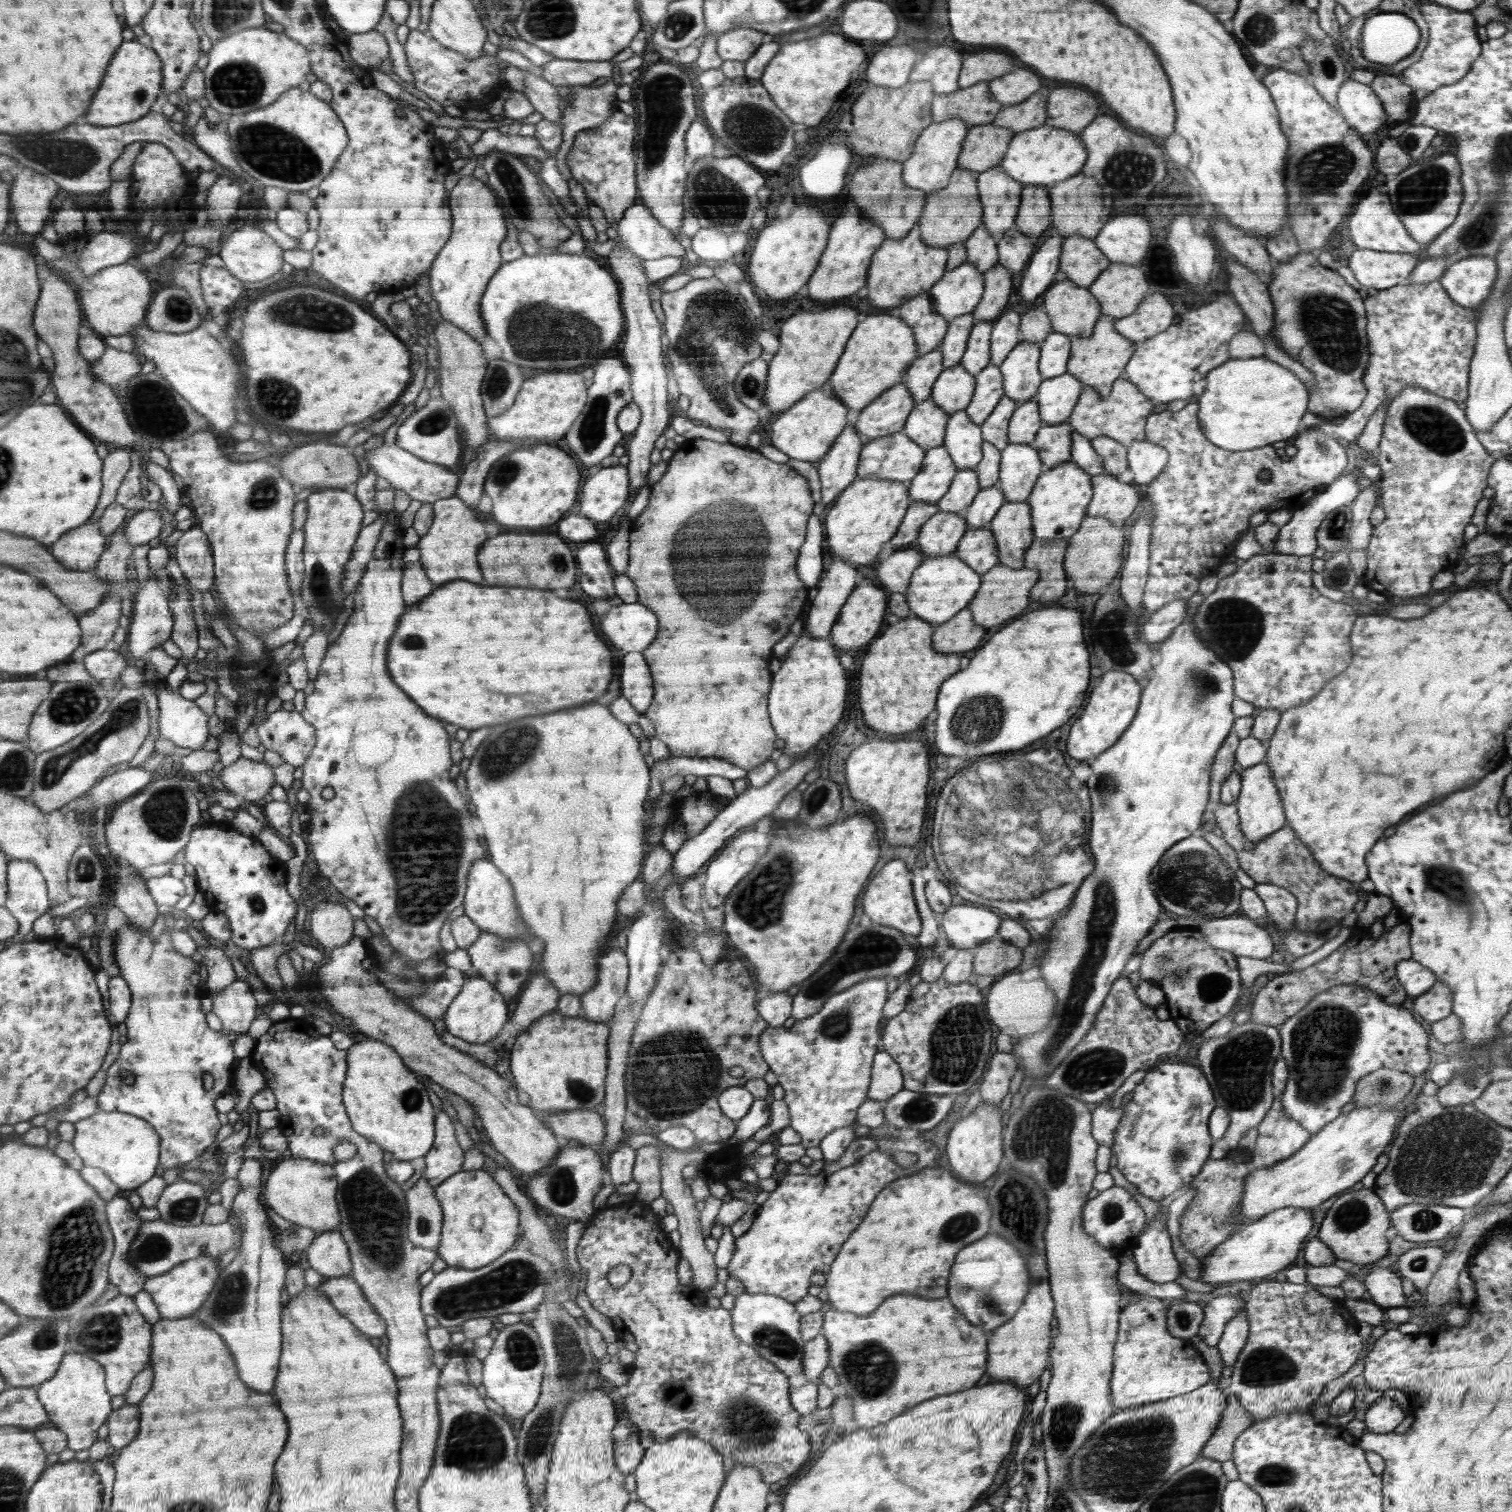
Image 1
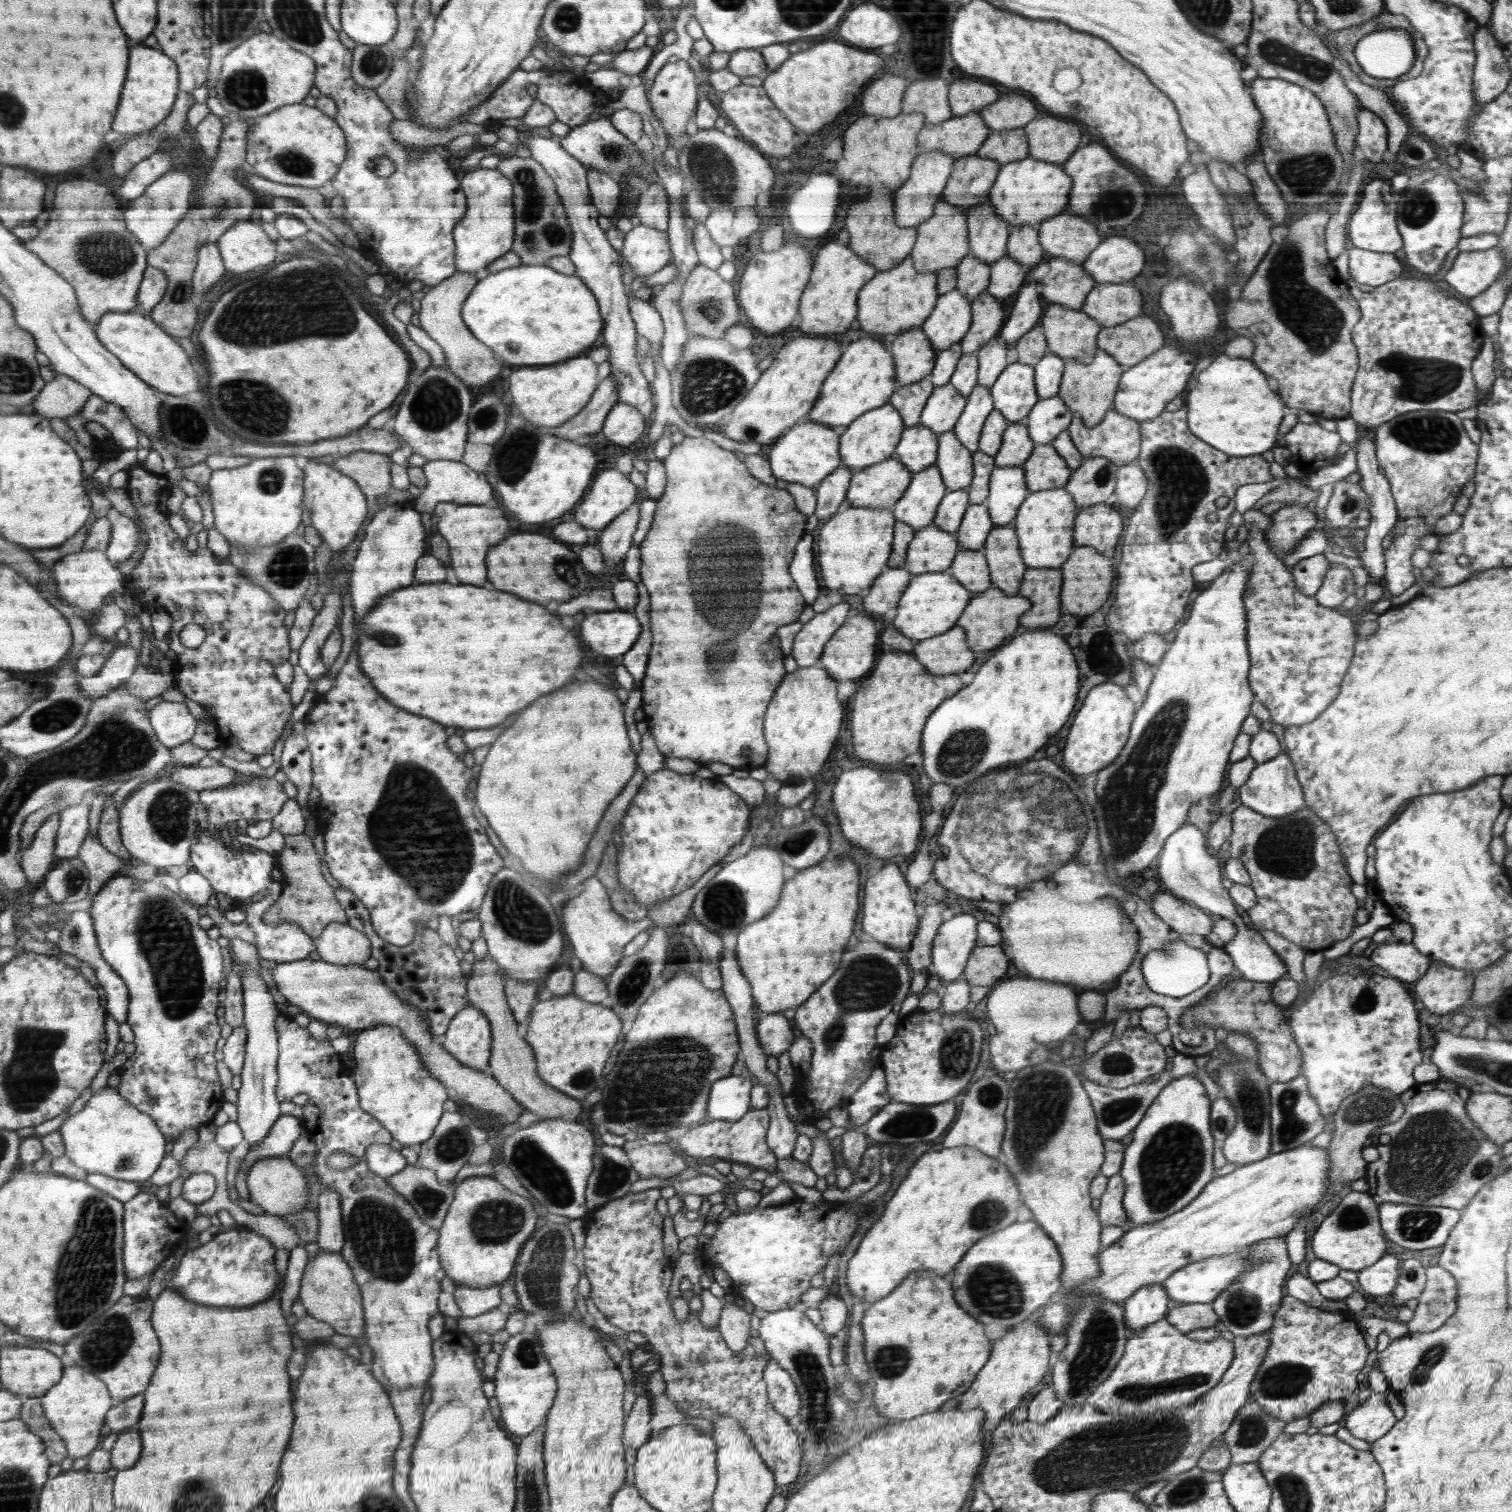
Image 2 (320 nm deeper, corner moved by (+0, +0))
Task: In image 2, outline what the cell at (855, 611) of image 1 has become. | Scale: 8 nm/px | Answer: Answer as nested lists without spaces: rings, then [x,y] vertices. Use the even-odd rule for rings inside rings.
[[[852,616],[846,621],[846,628],[834,636],[834,640],[829,640],[830,644],[825,644],[824,654],[818,660],[818,665],[828,669],[830,675],[838,682],[851,680],[856,682],[856,678],[864,677],[864,674],[875,666],[876,640],[878,640],[878,630],[872,618],[866,616]]]

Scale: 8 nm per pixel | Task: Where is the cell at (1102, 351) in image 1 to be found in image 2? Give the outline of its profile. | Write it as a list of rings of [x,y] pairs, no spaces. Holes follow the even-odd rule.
[[[1101,349],[1090,364],[1082,364],[1076,360],[1066,361],[1057,396],[1061,397],[1074,413],[1081,416],[1086,426],[1094,427],[1102,423],[1104,415],[1112,408],[1118,383],[1124,371],[1123,365]]]

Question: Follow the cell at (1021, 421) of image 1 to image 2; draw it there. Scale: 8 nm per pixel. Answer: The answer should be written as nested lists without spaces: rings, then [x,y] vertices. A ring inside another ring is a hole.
[[[1026,421],[1010,423],[1004,430],[1001,447],[994,457],[995,466],[1021,466],[1032,454],[1035,446],[1029,436],[1029,424]]]

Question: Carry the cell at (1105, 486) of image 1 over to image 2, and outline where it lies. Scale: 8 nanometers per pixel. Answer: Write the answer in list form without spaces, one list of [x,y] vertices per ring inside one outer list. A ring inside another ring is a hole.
[[[1102,502],[1077,511],[1074,546],[1091,546],[1098,552],[1111,553],[1124,528],[1122,516],[1115,505]]]

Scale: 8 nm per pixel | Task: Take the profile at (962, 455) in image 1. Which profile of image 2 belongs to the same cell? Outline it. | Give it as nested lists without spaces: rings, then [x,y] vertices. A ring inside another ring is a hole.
[[[953,431],[940,434],[935,465],[940,469],[948,492],[967,489],[973,479],[973,453]]]

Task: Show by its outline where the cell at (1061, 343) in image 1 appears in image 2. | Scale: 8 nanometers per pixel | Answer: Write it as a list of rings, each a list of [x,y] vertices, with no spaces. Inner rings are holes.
[[[1047,352],[1040,363],[1033,365],[1035,370],[1035,387],[1039,400],[1057,396],[1065,362],[1058,355]]]

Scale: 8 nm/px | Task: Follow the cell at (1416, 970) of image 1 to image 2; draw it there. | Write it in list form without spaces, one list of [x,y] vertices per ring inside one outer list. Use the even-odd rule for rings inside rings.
[[[1394,940],[1379,943],[1370,959],[1380,972],[1407,982],[1421,979],[1431,963],[1412,942],[1400,943]]]

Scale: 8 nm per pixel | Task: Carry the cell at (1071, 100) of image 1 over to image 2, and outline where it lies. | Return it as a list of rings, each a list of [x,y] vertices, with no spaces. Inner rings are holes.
[[[1050,114],[1031,120],[1024,130],[1029,144],[1029,156],[1063,166],[1077,151],[1082,140],[1082,130],[1078,124]]]

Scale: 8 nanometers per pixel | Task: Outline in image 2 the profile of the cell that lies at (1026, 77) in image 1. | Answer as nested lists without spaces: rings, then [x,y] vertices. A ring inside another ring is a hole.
[[[1019,92],[1004,94],[997,103],[989,104],[979,111],[982,120],[992,131],[1005,131],[1025,127],[1038,116],[1034,102]]]

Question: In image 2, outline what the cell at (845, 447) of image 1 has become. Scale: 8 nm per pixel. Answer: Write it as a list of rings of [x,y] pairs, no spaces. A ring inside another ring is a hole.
[[[842,466],[822,480],[816,488],[817,504],[815,514],[820,520],[828,520],[847,504],[848,490],[853,471]]]

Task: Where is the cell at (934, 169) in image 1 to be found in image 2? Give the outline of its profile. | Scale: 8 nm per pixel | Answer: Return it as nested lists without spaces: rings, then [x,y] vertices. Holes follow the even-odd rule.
[[[941,150],[923,152],[914,160],[909,179],[894,192],[895,216],[898,225],[904,228],[917,227],[933,215],[936,204],[941,201],[954,166],[956,166],[956,157]]]

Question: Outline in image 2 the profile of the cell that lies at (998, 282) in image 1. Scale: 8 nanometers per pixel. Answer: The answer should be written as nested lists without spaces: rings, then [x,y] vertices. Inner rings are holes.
[[[986,291],[972,302],[972,308],[973,325],[960,342],[962,353],[966,355],[977,353],[990,338],[996,337],[996,332],[1000,330],[1004,320],[998,298]]]

